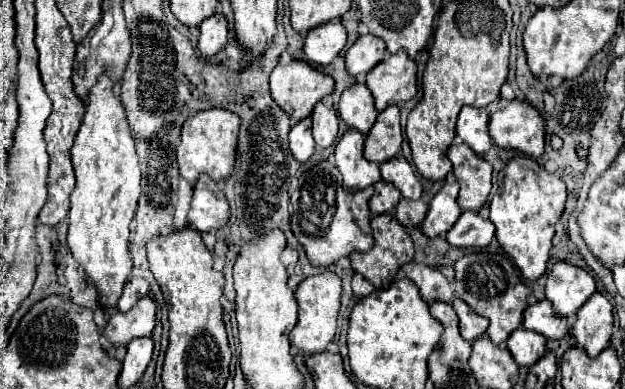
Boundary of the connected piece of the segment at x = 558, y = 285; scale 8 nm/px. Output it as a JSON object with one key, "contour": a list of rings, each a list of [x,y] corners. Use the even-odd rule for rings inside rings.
{"contour":[[[556,262],[546,280],[546,298],[560,316],[574,314],[594,292],[594,278],[586,270],[566,262]]]}

